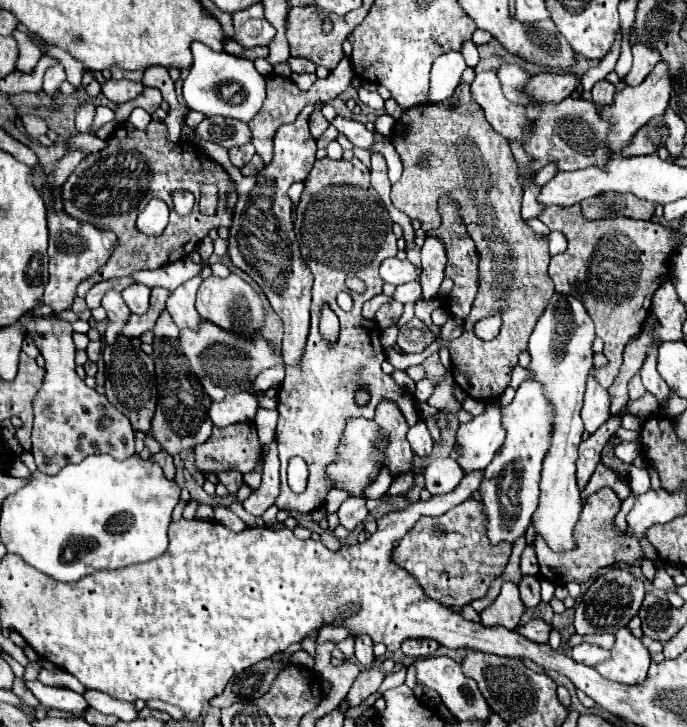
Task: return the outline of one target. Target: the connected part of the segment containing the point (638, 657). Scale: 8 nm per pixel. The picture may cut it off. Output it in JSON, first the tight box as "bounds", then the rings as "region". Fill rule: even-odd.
{"bounds":[594,627,650,685],"region":[[[628,627],[616,631],[616,643],[610,651],[610,659],[594,665],[594,669],[610,681],[622,685],[638,685],[646,679],[650,667],[650,651],[634,637]]]}

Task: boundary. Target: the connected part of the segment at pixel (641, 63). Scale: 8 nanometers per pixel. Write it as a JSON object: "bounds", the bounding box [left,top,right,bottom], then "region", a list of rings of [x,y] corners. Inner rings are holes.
{"bounds":[622,45,660,85],"region":[[[632,45],[632,53],[634,53],[634,65],[630,69],[630,73],[622,79],[624,85],[640,85],[644,81],[644,77],[654,69],[654,65],[660,61],[660,55],[654,49],[648,49],[646,45]]]}

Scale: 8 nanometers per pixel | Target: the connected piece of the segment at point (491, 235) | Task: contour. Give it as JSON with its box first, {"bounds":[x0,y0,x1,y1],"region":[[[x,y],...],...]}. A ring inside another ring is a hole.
{"bounds":[390,83,554,401],"region":[[[460,83],[454,91],[454,97],[458,97],[456,105],[452,105],[450,99],[442,103],[414,105],[406,109],[402,117],[394,123],[390,141],[402,159],[404,173],[400,181],[392,185],[390,197],[392,197],[394,207],[406,213],[410,219],[420,221],[424,231],[432,231],[440,227],[440,213],[438,213],[436,201],[442,193],[450,193],[458,201],[464,213],[468,233],[476,241],[476,249],[480,253],[480,289],[474,299],[472,311],[468,319],[464,321],[464,333],[450,343],[452,375],[466,395],[472,395],[480,401],[496,401],[504,393],[504,389],[510,385],[510,375],[512,375],[512,369],[518,365],[518,355],[526,349],[528,337],[540,313],[544,311],[544,305],[548,305],[548,297],[552,297],[554,293],[552,279],[548,277],[550,253],[548,253],[546,237],[536,235],[520,215],[522,185],[518,181],[518,169],[510,151],[510,143],[500,133],[496,133],[492,125],[488,125],[484,111],[472,97],[470,83]],[[422,153],[430,153],[430,159],[424,165],[418,165],[418,157]],[[496,311],[502,311],[500,335],[492,341],[478,339],[474,335],[476,321],[480,321],[482,317],[490,317]]]}

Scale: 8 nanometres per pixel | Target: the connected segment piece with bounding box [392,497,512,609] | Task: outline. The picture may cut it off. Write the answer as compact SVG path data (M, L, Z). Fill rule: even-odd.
M470 497L440 517L420 517L392 551L392 557L418 581L430 599L460 609L474 599L486 597L490 585L502 575L512 553L512 543L504 541L492 545L488 541L486 523L484 503Z

